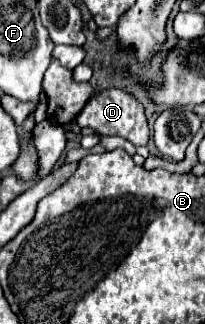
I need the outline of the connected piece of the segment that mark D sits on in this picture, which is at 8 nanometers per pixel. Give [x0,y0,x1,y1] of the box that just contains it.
[76,88,150,146]

